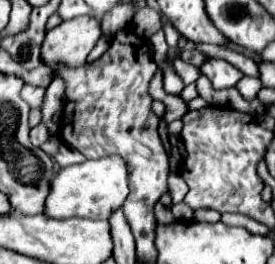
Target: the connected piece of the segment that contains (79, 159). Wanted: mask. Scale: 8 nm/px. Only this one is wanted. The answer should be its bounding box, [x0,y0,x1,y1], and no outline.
[53,143,85,167]

